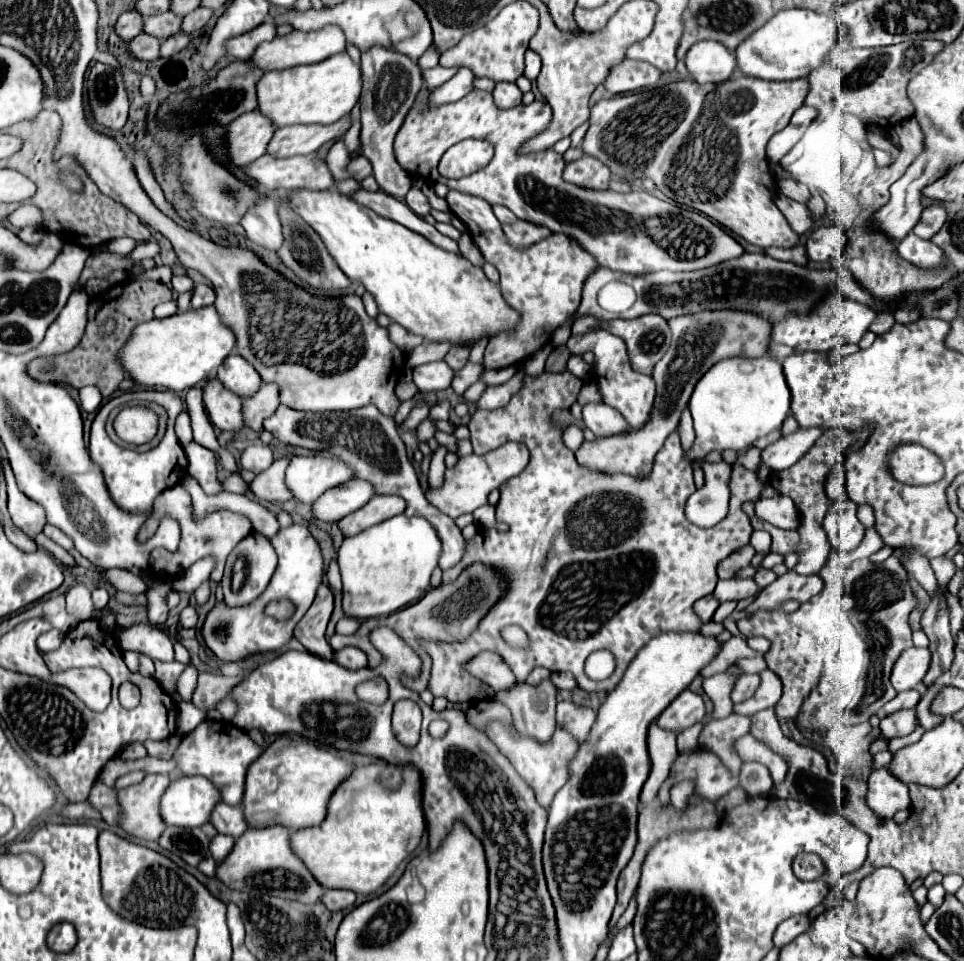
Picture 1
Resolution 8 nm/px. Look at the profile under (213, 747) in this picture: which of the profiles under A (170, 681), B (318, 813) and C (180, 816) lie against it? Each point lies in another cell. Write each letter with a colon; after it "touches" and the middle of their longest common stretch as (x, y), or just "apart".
A: apart
B: touches (245, 775)
C: touches (207, 779)

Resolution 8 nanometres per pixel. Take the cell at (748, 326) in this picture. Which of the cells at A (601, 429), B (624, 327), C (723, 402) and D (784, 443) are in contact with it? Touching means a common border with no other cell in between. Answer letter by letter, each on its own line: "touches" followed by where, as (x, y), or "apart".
A: touches (613, 435)
B: touches (668, 347)
C: touches (715, 363)
D: apart

